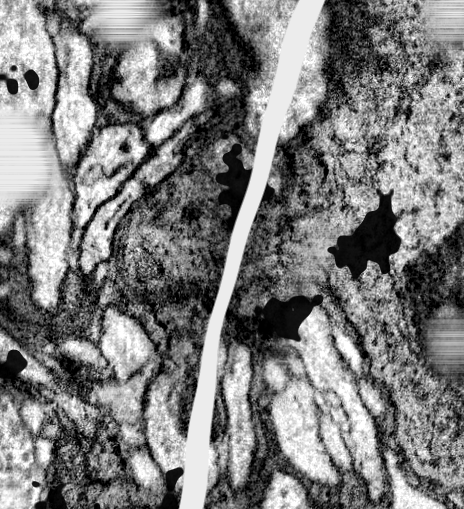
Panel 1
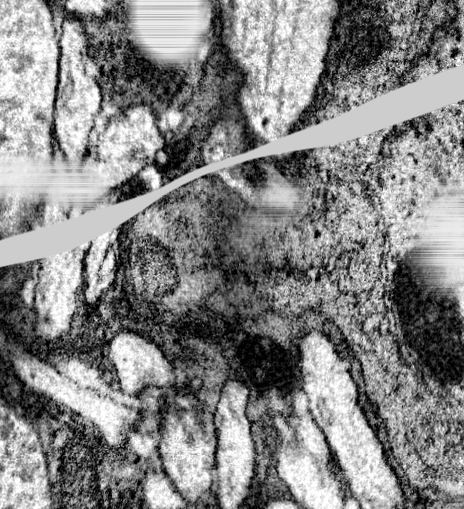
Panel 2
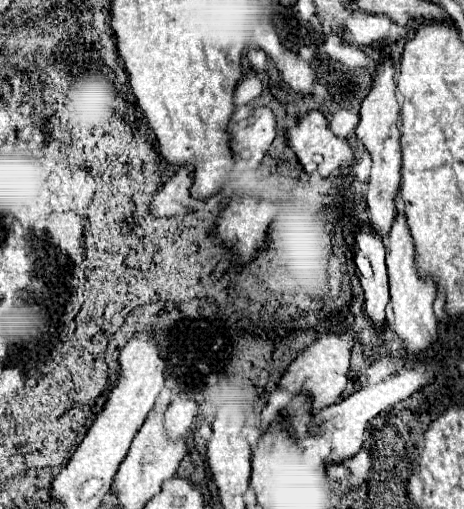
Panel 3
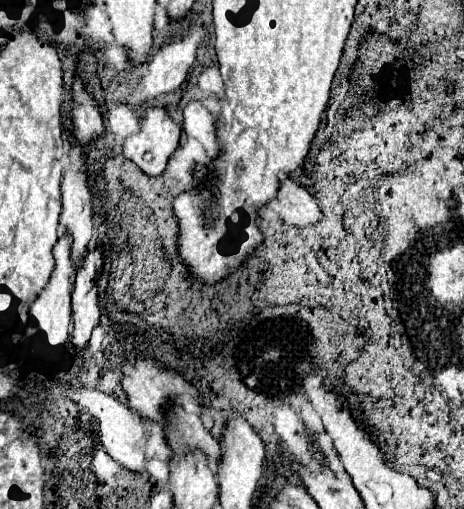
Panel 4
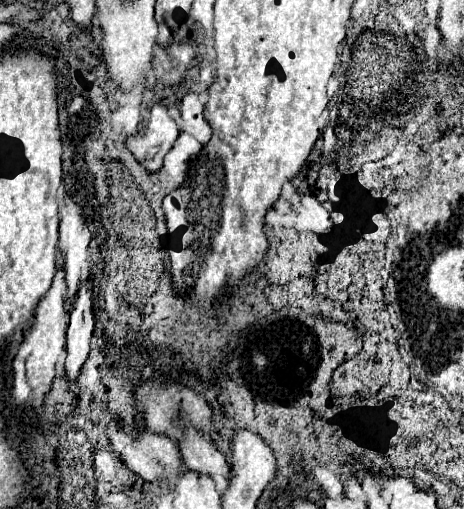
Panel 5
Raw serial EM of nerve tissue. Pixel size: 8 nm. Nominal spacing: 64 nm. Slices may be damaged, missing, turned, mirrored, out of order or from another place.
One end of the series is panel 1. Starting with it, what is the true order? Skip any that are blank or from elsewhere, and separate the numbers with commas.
1, 2, 3, 4, 5

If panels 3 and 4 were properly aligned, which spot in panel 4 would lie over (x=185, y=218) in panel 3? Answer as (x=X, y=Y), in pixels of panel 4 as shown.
(x=278, y=218)

